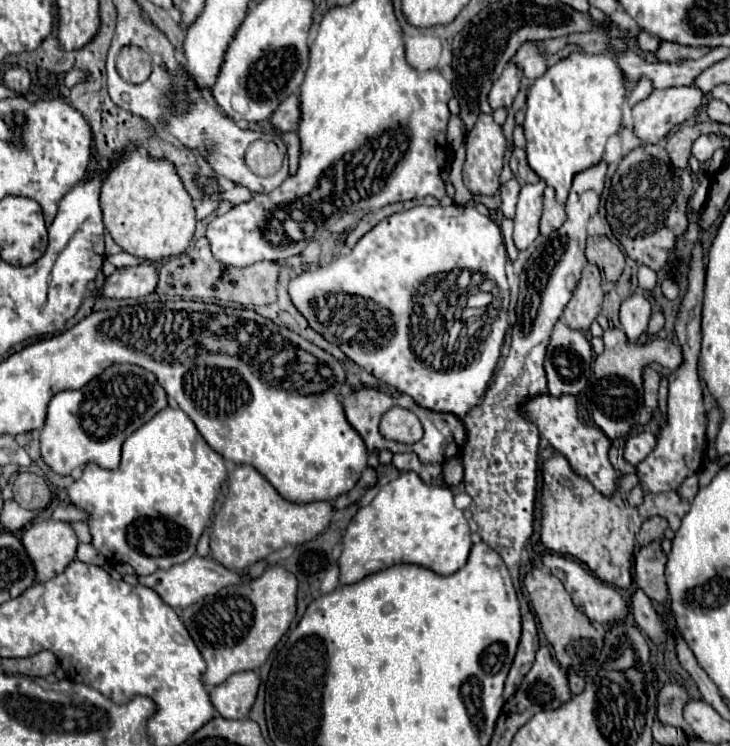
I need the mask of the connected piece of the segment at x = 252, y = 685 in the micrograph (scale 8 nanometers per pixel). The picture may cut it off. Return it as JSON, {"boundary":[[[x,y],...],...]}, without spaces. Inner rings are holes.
{"boundary":[[[256,671],[234,673],[228,681],[216,685],[216,689],[210,689],[210,701],[222,717],[246,719],[254,703],[258,685],[260,685],[260,675]]]}

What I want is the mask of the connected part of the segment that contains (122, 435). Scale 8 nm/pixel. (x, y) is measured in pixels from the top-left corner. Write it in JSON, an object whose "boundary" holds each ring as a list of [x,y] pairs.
{"boundary":[[[128,363],[112,365],[84,385],[84,389],[60,391],[52,397],[46,425],[40,431],[42,459],[58,473],[70,473],[84,463],[116,469],[124,439],[166,407],[168,395],[156,381],[154,373]]]}

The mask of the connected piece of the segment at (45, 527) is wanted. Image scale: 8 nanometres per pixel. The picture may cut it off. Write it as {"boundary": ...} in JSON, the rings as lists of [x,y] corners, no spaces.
{"boundary":[[[40,521],[24,527],[20,543],[34,565],[34,583],[46,583],[54,575],[62,573],[66,565],[74,559],[78,539],[72,527],[64,521]]]}

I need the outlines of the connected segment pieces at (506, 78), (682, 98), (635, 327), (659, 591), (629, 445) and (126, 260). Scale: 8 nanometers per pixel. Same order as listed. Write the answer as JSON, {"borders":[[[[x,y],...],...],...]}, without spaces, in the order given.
{"borders":[[[[508,65],[504,69],[504,73],[494,81],[494,85],[490,89],[490,95],[488,95],[490,107],[492,109],[498,109],[498,107],[510,109],[514,97],[518,95],[520,79],[522,79],[522,69],[518,69],[516,65]]],[[[690,87],[654,89],[650,97],[634,105],[634,133],[646,143],[658,143],[660,137],[668,135],[672,127],[680,125],[702,105],[704,93]]],[[[632,295],[620,305],[620,325],[632,343],[646,331],[648,319],[650,303],[642,295]]],[[[648,545],[642,551],[636,553],[634,559],[634,583],[656,603],[664,603],[668,597],[666,589],[666,579],[664,579],[664,565],[666,565],[666,555],[662,553],[658,545],[658,553],[648,553],[654,551],[656,545]]],[[[636,433],[636,435],[630,435],[626,439],[626,447],[624,447],[624,459],[632,465],[636,465],[638,461],[642,461],[656,445],[656,437],[652,433]]],[[[120,251],[116,255],[108,255],[106,261],[110,261],[114,267],[128,267],[128,265],[138,265],[140,263],[140,259],[132,257],[130,253],[124,253],[124,251]]]]}

